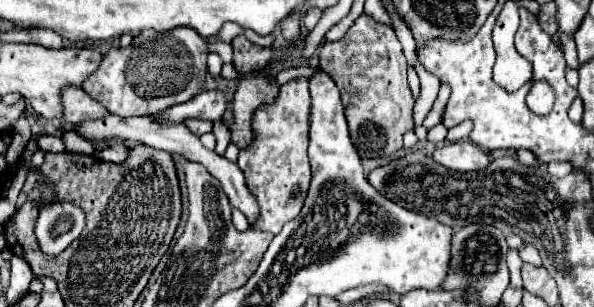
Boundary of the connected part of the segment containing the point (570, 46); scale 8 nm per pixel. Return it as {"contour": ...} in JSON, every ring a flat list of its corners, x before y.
{"contour":[[558,32,558,38,560,38,560,46,562,46,562,52,564,52,564,56,566,56,566,62,568,62,568,66,572,66,572,68,578,68,576,46,574,46,574,40,572,40,572,36]]}

